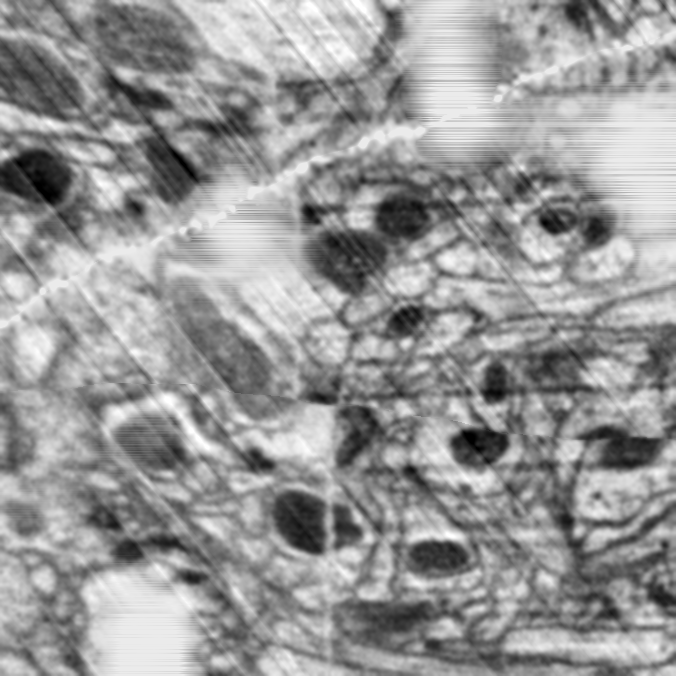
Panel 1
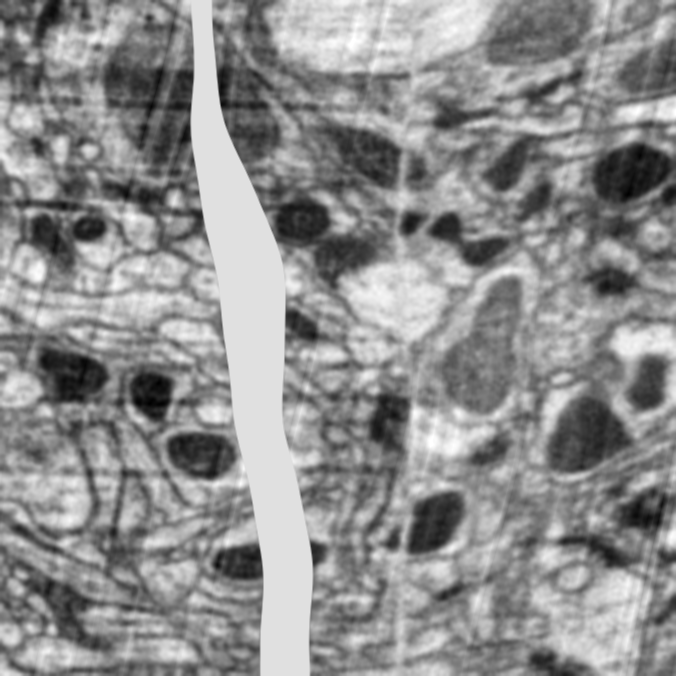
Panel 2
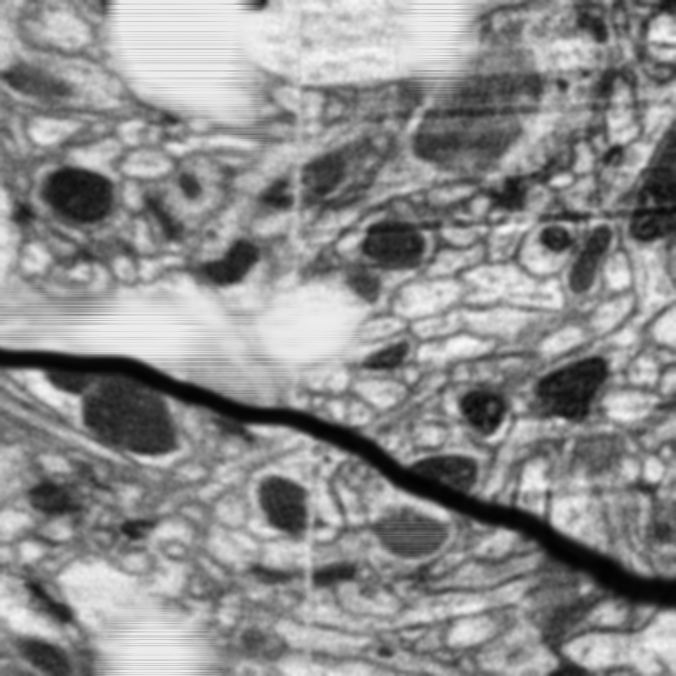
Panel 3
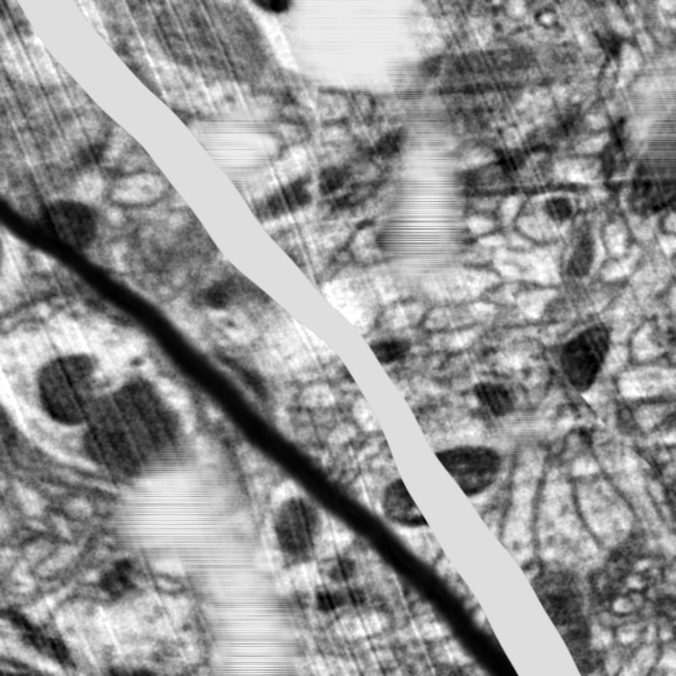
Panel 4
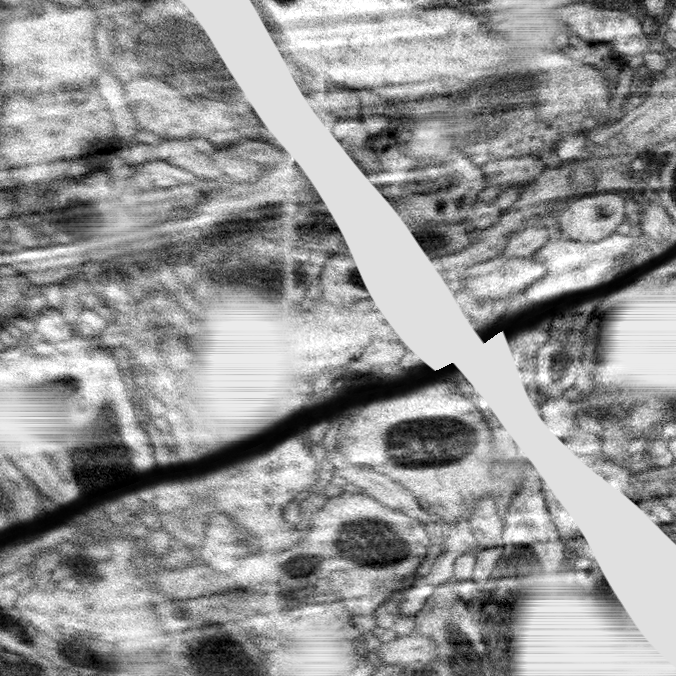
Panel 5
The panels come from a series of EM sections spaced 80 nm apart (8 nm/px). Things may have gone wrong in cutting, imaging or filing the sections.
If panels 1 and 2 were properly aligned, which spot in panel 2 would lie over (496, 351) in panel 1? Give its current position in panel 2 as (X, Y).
(143, 361)

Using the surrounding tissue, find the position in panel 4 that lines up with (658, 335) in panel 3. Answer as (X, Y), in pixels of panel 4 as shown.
(659, 308)

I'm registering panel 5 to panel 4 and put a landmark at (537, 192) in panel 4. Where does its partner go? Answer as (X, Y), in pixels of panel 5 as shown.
(579, 198)

